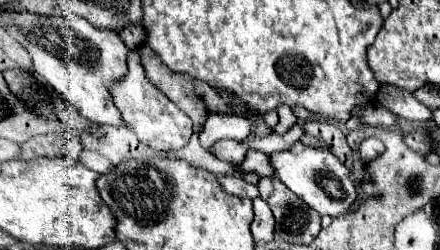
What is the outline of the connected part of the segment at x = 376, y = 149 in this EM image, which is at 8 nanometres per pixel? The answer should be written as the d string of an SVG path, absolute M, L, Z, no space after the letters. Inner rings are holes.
M366 138L362 144L360 144L360 160L362 162L368 162L370 158L374 160L376 156L380 156L384 152L384 144L378 140L378 138Z

